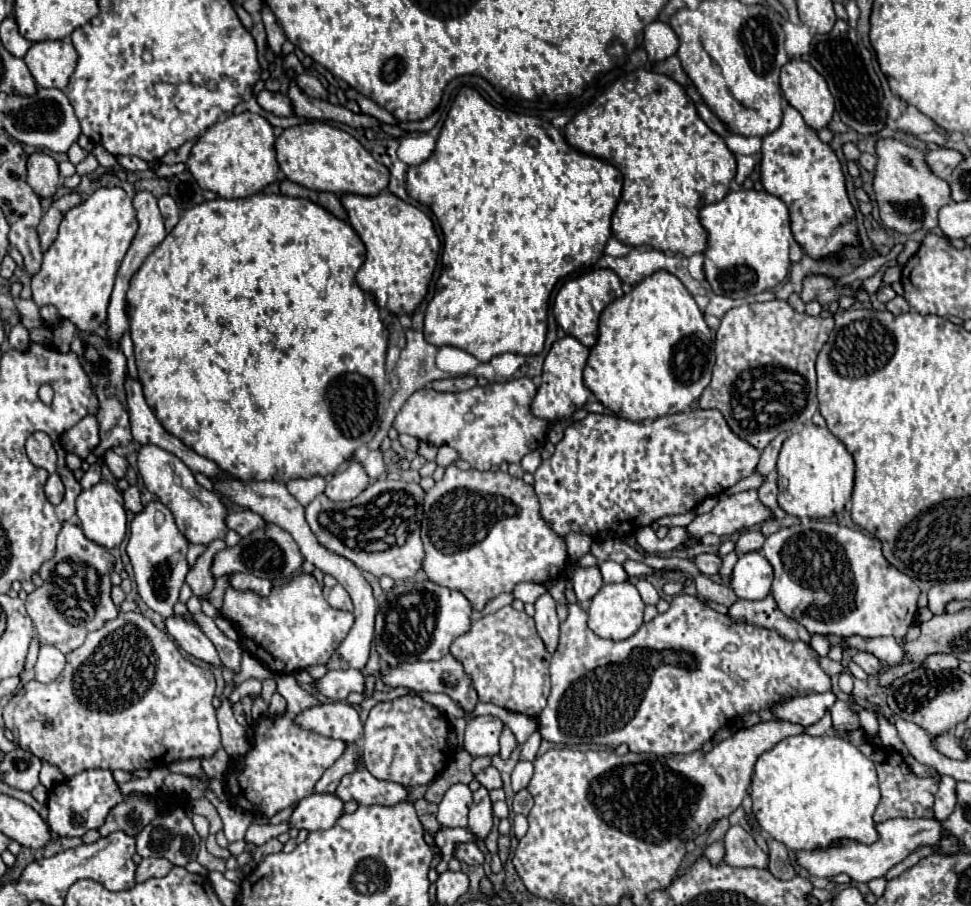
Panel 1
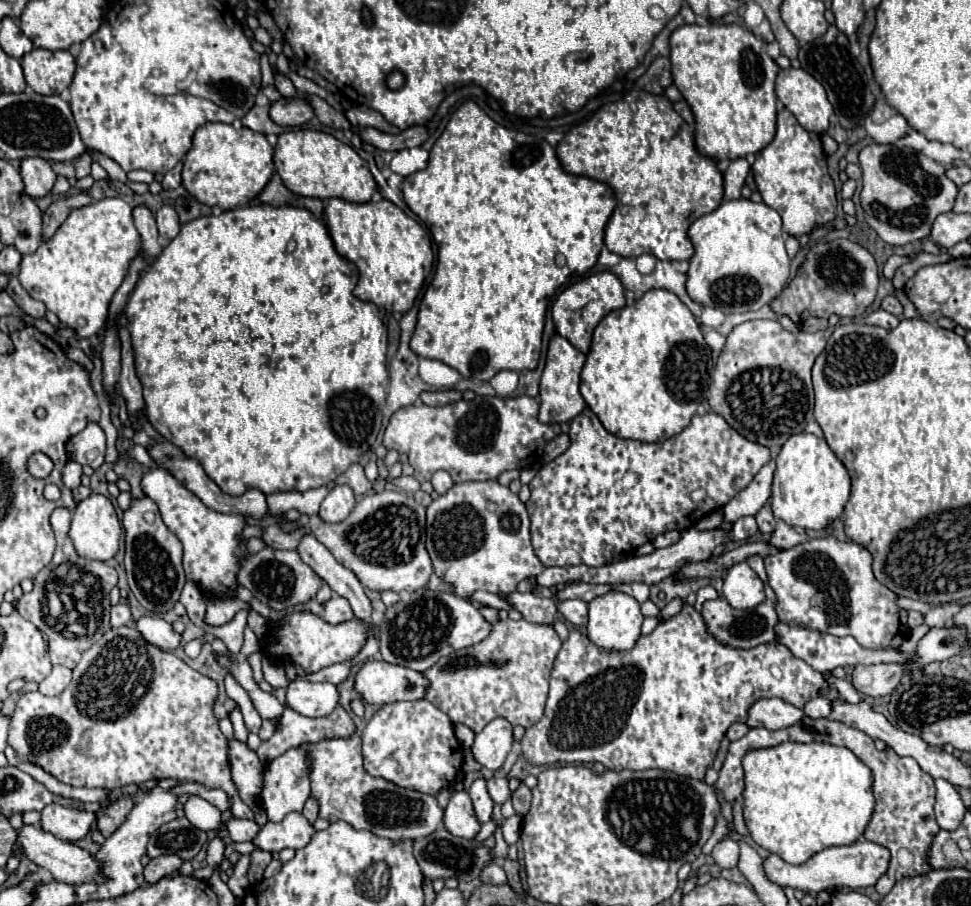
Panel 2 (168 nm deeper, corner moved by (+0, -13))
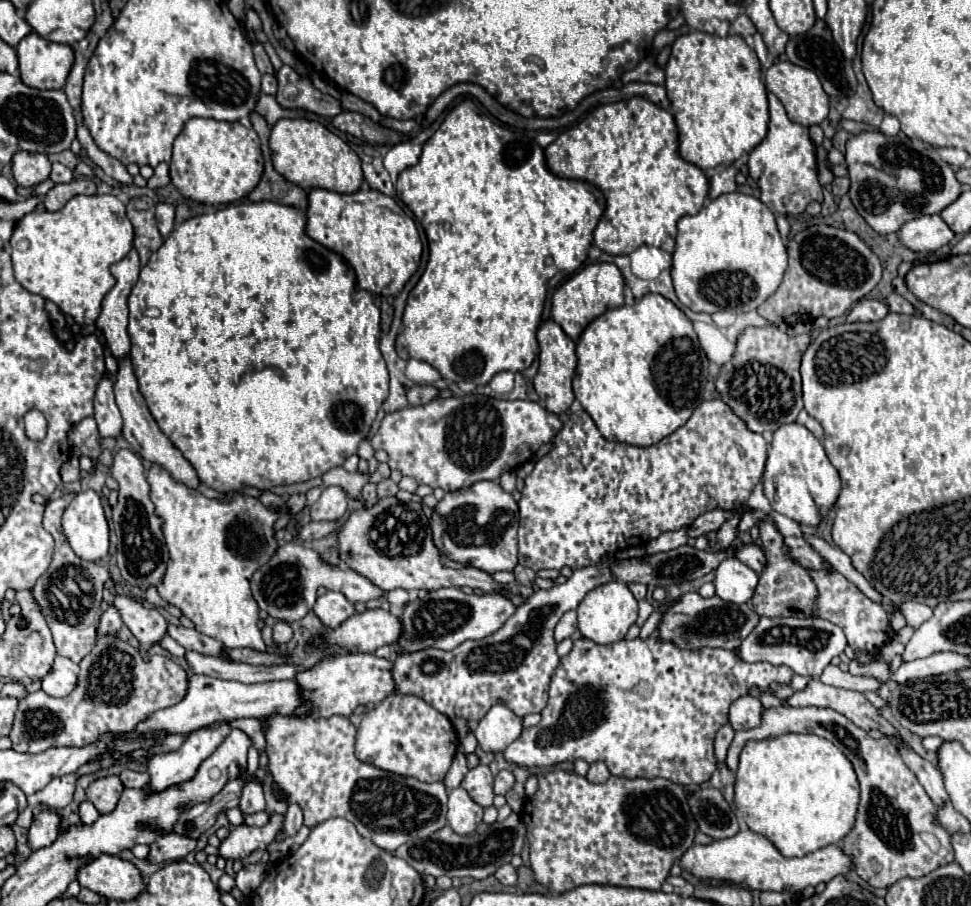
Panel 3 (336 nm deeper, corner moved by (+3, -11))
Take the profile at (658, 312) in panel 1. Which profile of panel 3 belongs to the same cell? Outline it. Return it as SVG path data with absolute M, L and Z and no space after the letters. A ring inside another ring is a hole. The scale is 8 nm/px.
M648 293L634 305L608 309L596 317L576 343L578 367L574 375L574 395L584 411L594 419L604 439L626 445L648 447L682 427L698 403L700 381L708 379L708 359L698 345L692 321L666 297Z

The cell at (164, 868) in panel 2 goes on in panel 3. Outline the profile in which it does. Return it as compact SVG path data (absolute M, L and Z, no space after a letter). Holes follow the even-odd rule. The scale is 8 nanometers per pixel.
M166 833L166 835L160 835L150 845L148 861L152 861L152 863L178 861L178 859L184 859L194 849L196 849L196 841L194 839L178 837L178 833Z

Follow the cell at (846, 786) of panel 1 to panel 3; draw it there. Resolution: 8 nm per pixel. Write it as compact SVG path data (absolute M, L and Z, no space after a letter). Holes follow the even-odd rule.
M784 733L762 741L748 741L740 753L734 793L736 813L742 813L746 825L754 833L768 837L784 857L804 857L844 839L854 827L858 807L858 779L850 761L834 743L818 735Z

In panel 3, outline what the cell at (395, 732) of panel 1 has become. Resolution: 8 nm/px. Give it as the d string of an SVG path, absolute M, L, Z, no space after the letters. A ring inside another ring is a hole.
M412 695L386 697L364 715L356 735L356 757L360 761L376 765L390 773L416 777L426 783L444 779L456 749L458 735L454 733L450 719L438 713L420 697Z

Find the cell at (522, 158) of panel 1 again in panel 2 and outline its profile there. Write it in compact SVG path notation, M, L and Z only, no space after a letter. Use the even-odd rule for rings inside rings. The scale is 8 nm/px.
M465 101L449 119L443 135L437 139L437 143L431 149L429 163L423 171L417 171L403 181L403 197L409 209L429 227L435 243L437 243L437 269L435 277L429 283L421 307L419 307L419 317L417 317L417 329L411 339L411 349L419 357L427 359L437 359L447 363L449 367L457 369L465 379L477 379L477 381L489 381L495 373L503 369L511 371L525 371L525 369L535 369L541 357L541 335L543 335L543 325L545 325L545 313L551 303L551 297L557 293L561 285L565 285L573 275L583 275L587 273L595 263L597 257L603 249L603 237L605 237L605 225L617 205L613 191L589 177L577 177L577 175L567 175L557 159L555 149L549 143L537 143L531 141L529 137L509 131L503 125L497 125L475 101ZM525 145L533 151L533 155L525 157L521 155Z

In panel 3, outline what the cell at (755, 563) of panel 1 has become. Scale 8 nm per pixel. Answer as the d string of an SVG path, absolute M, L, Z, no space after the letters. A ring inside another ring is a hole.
M728 557L716 569L716 595L730 603L748 603L754 595L758 575L736 557Z

